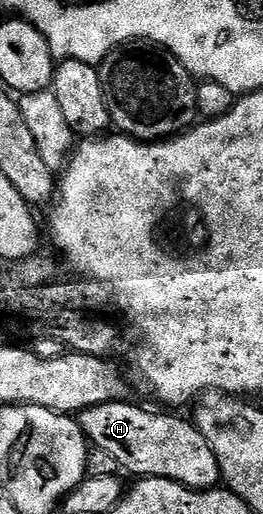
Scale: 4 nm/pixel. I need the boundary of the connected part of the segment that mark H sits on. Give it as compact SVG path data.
M125 399L111 404L97 404L77 413L76 419L87 441L93 447L105 450L116 458L119 469L131 472L131 477L155 476L174 480L185 488L205 490L213 488L222 479L216 454L200 434L197 424L189 419L169 416L169 411L149 412L138 404L126 404Z

